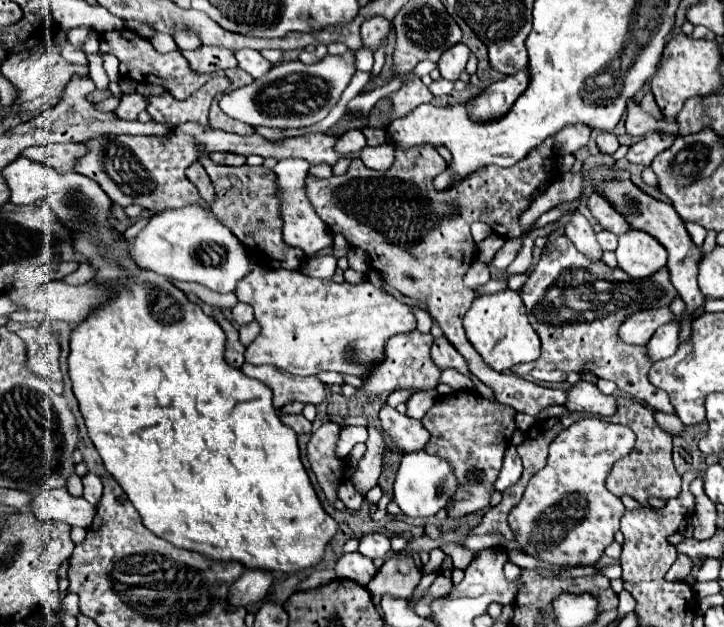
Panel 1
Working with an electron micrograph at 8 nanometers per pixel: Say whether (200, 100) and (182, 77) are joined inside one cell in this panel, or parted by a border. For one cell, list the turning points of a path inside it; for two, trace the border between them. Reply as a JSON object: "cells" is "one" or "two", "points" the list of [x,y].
{"cells":"two","points":[[165,91],[169,91],[177,100],[186,100],[191,94],[198,91],[200,87],[208,83],[210,79],[219,74]]}

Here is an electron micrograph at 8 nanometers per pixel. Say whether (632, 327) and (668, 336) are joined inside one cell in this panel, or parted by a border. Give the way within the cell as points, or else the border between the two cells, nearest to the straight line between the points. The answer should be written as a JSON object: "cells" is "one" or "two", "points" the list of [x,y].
{"cells":"two","points":[[646,346],[648,346],[656,329],[668,324],[675,318]]}

